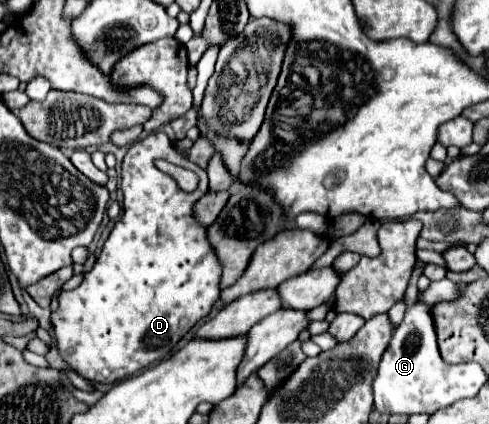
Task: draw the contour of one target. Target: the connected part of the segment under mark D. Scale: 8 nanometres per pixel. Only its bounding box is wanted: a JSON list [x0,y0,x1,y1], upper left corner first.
[52,133,222,383]

